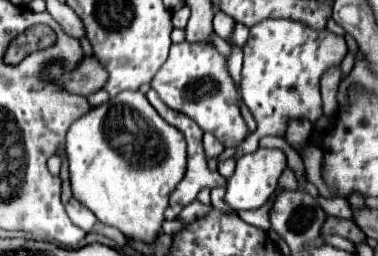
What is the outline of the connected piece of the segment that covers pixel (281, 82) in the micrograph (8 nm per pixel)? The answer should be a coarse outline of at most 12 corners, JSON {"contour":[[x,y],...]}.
{"contour":[[275,18],[249,30],[241,96],[257,129],[237,160],[287,122],[323,115],[321,76],[343,36]]}

